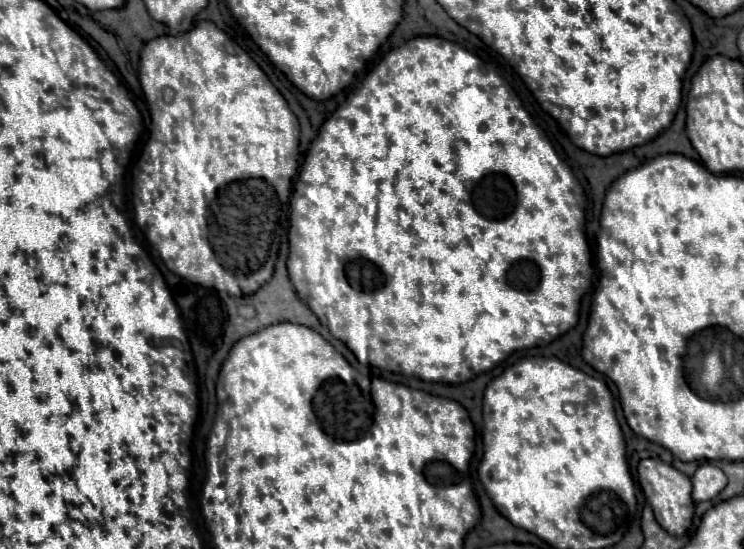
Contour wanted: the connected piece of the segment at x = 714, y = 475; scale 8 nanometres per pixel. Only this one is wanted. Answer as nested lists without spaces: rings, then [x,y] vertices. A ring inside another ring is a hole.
[[[711,462],[701,464],[691,480],[693,480],[693,500],[695,502],[713,500],[727,486],[727,478],[723,470]]]

